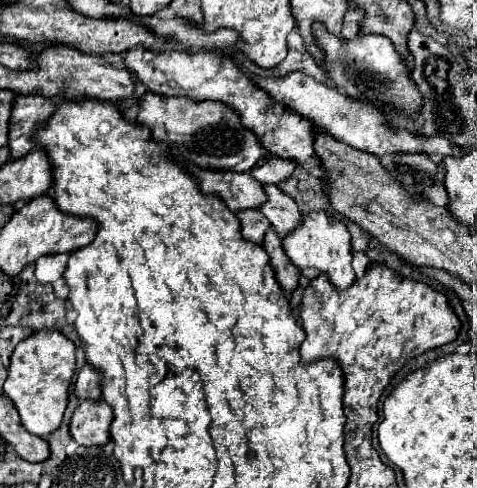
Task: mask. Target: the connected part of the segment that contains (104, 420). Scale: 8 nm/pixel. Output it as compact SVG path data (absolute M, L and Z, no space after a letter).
M81 402L73 412L69 432L79 446L105 446L109 442L111 408L105 402Z

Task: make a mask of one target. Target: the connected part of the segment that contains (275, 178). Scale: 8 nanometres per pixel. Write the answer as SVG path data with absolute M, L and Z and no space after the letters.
M271 154L259 166L255 166L255 170L251 170L251 176L255 176L257 182L261 182L263 186L265 184L279 184L293 174L295 166L297 166L297 162Z

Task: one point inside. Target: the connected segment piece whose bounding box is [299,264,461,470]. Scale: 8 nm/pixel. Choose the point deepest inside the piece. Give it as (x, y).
(373, 329)

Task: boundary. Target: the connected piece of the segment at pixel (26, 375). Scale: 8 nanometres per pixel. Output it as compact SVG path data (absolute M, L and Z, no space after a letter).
M43 328L39 332L33 332L29 338L25 338L23 342L19 342L19 346L15 348L13 356L11 356L11 366L9 366L9 376L5 380L5 394L13 400L19 416L21 416L21 424L35 436L49 436L51 430L57 430L67 406L67 390L71 386L75 374L75 344L65 338L59 330L55 328Z

